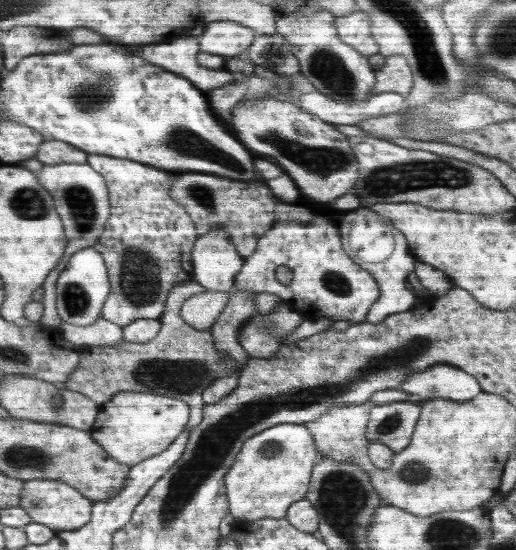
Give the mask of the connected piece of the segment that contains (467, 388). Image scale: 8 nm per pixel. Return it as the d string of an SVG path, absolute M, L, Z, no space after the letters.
M437 363L423 371L413 371L398 389L409 396L417 396L419 404L433 398L469 402L482 392L477 379L468 371L443 363Z

